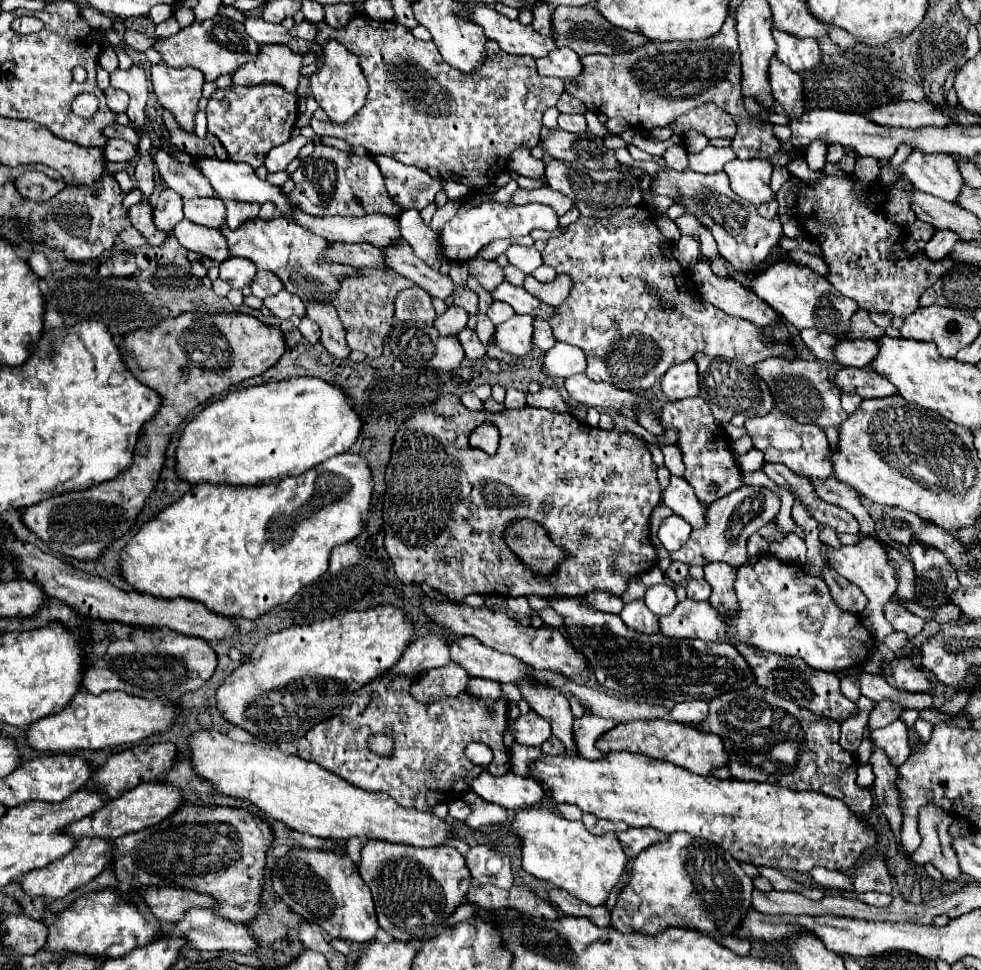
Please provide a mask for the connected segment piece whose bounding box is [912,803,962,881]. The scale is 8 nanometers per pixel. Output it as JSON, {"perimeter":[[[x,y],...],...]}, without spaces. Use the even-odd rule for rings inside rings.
{"perimeter":[[[920,807],[918,815],[918,831],[922,837],[920,847],[912,853],[912,859],[920,865],[932,863],[946,881],[956,881],[962,871],[958,867],[958,859],[954,849],[950,847],[950,829],[952,815],[948,811],[940,811],[940,807]]]}

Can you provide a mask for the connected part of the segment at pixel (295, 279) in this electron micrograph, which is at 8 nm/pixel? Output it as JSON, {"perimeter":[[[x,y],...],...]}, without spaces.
{"perimeter":[[[276,217],[270,221],[252,219],[252,223],[240,225],[240,229],[220,229],[224,237],[228,239],[230,253],[236,257],[250,259],[258,269],[272,271],[280,277],[284,283],[284,289],[298,295],[302,301],[326,301],[332,303],[332,295],[336,295],[340,287],[340,279],[346,279],[350,275],[356,275],[354,267],[340,265],[336,267],[328,257],[326,249],[330,243],[326,239],[320,239],[318,235],[312,235],[308,229],[294,223],[294,219],[288,217]]]}

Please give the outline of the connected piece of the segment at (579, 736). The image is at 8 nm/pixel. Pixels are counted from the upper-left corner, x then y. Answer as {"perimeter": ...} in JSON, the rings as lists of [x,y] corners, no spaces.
{"perimeter":[[[584,713],[582,717],[574,719],[574,743],[576,751],[584,759],[602,759],[606,757],[596,749],[596,739],[612,729],[616,723],[612,719],[604,719],[592,713]]]}

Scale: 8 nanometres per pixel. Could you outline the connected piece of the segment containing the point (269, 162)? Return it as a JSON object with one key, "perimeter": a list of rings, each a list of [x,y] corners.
{"perimeter":[[[294,135],[294,137],[290,137],[286,143],[274,147],[274,149],[266,155],[266,163],[264,163],[266,169],[268,169],[270,173],[274,173],[274,171],[284,171],[284,169],[288,167],[288,163],[298,155],[298,151],[300,151],[308,141],[310,141],[310,139],[304,137],[304,135]]]}

